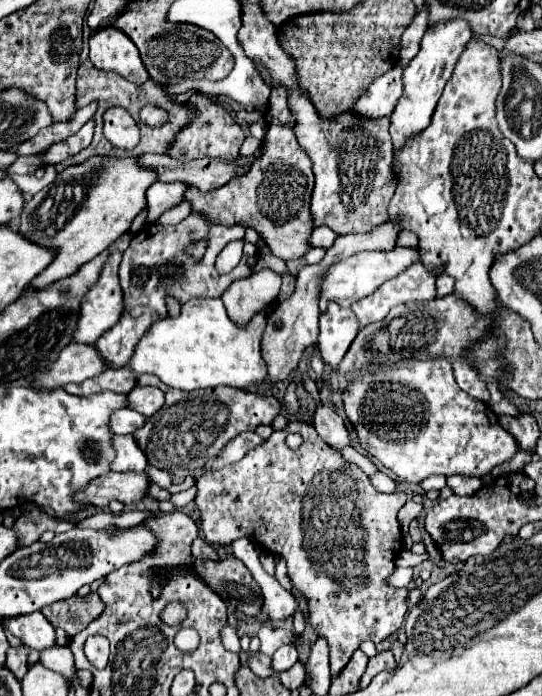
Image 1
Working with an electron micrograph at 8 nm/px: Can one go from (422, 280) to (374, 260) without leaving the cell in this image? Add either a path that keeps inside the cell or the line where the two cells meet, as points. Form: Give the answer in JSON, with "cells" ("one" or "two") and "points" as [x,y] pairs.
{"cells":"two","points":[[351,308],[356,301],[375,293],[386,281],[399,277],[406,269],[421,262]]}

